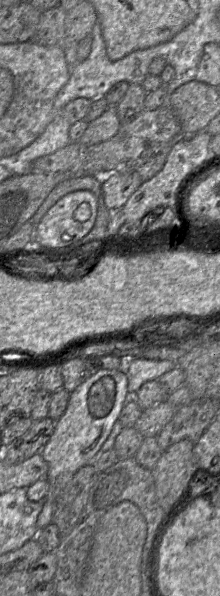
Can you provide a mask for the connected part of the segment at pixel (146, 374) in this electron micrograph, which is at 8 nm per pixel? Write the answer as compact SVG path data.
M132 358L126 361L126 374L128 377L128 391L130 397L146 382L156 380L163 374L175 369L177 362L169 360L152 360L145 358Z

